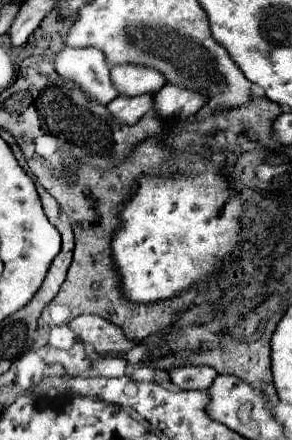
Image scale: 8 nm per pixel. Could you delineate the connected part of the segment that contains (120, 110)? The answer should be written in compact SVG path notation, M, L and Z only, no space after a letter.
M138 95L138 97L116 97L112 103L108 103L108 111L112 119L116 119L120 125L134 125L138 123L144 113L148 113L154 107L152 95Z

